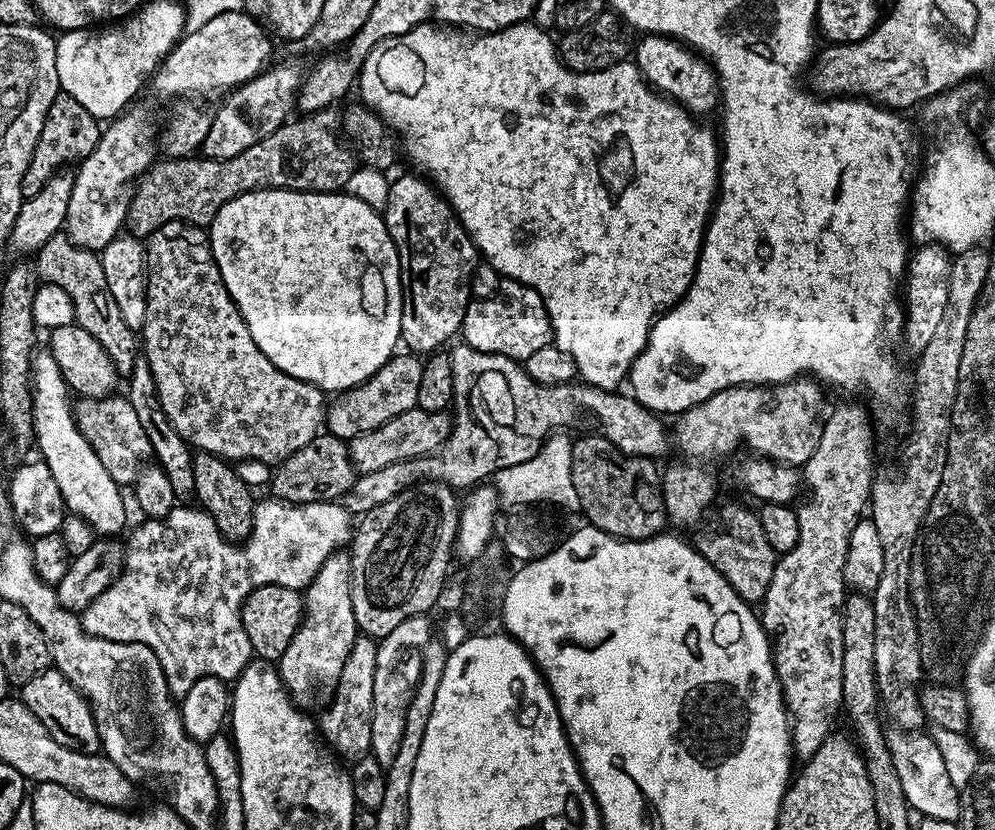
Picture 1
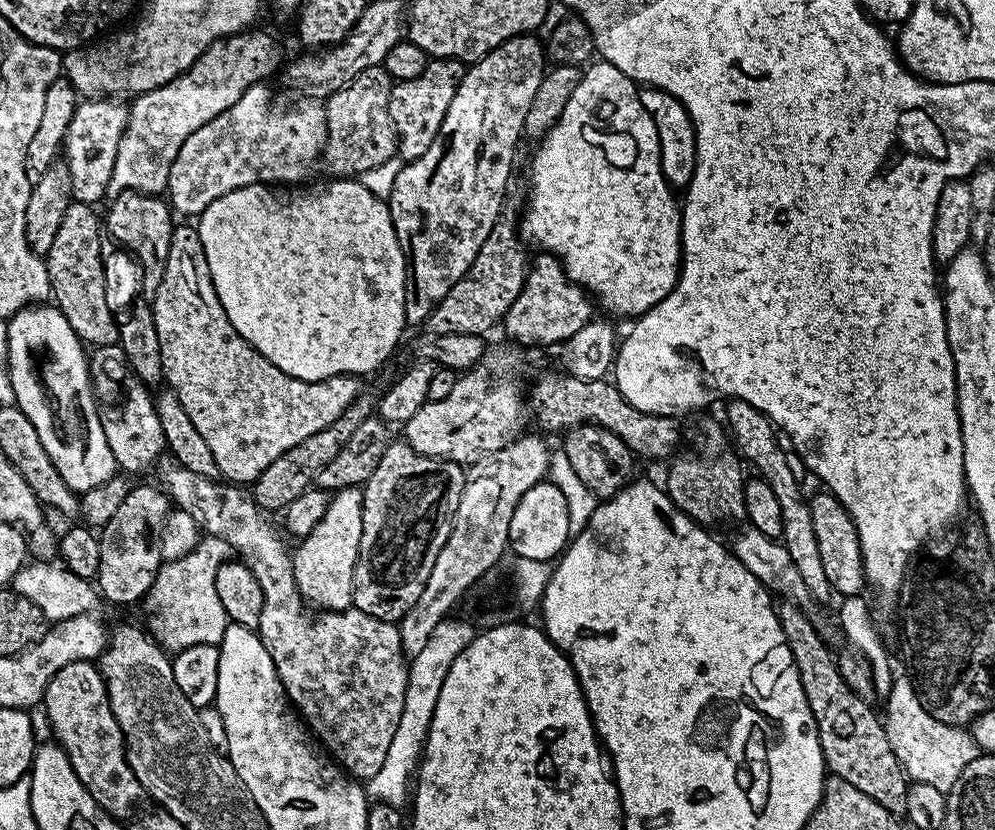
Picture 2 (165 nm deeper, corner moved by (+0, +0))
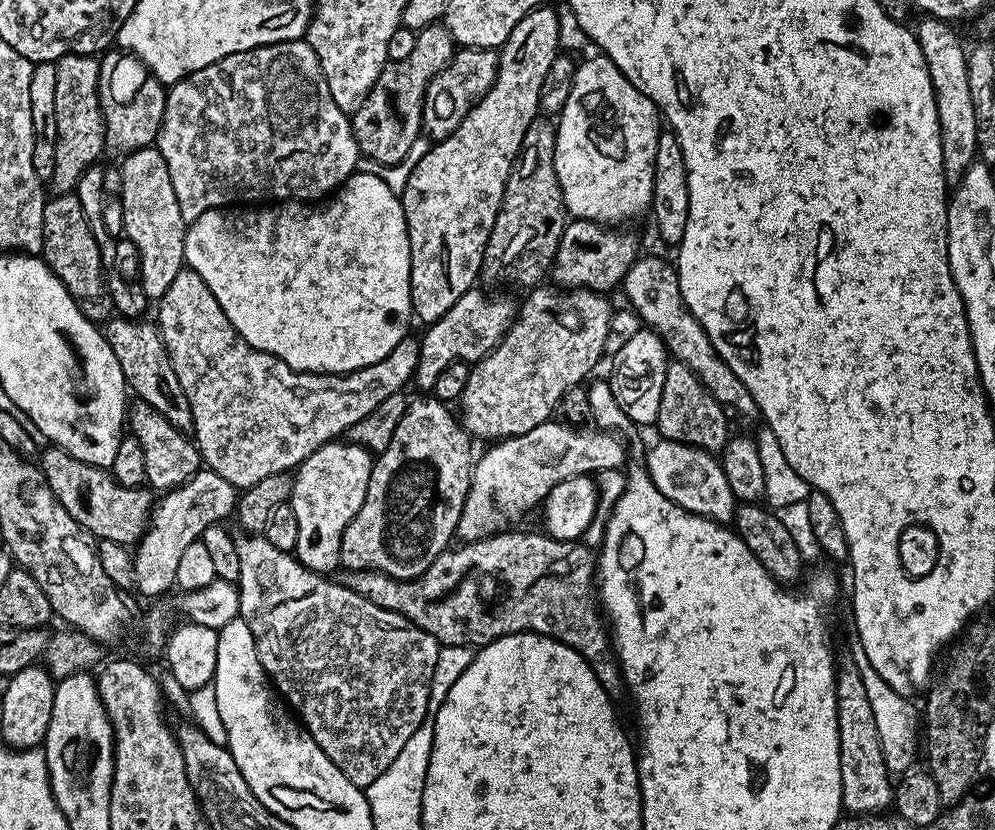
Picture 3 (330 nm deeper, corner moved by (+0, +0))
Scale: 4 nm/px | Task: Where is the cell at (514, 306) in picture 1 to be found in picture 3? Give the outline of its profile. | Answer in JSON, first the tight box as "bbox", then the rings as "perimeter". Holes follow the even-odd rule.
{"bbox":[551,219,642,294],"perimeter":[[[569,219],[552,262],[551,283],[564,290],[587,288],[601,294],[611,293],[611,288],[619,289],[630,266],[642,252],[639,238],[624,228],[627,227],[601,224],[599,220]]]}

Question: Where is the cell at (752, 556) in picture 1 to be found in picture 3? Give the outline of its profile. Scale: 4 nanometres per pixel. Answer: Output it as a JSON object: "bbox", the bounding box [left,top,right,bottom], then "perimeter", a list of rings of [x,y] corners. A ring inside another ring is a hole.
{"bbox":[654,359,730,454],"perimeter":[[[673,359],[666,370],[666,382],[662,382],[662,398],[658,402],[658,414],[654,427],[665,440],[673,440],[679,444],[689,444],[701,448],[703,452],[719,454],[724,451],[726,442],[730,439],[728,432],[728,416],[725,405],[719,404],[702,386],[702,382],[682,361]]]}

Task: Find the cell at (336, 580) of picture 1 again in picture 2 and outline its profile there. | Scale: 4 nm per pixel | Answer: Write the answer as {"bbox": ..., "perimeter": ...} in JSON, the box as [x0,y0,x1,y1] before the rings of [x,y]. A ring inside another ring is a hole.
{"bbox":[291,487,364,612],"perimeter":[[[359,487],[340,489],[329,499],[326,514],[322,514],[318,526],[303,536],[291,553],[296,588],[309,605],[317,604],[317,609],[337,612],[353,607],[354,570],[362,542],[363,509],[364,494]]]}

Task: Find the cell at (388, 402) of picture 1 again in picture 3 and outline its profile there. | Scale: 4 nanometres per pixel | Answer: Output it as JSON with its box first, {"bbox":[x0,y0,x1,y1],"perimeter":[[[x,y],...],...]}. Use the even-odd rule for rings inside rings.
{"bbox":[414,290,517,393],"perimeter":[[[479,290],[462,294],[462,298],[458,298],[458,302],[454,302],[446,314],[442,314],[442,318],[423,329],[424,337],[419,337],[420,353],[414,377],[414,384],[420,387],[419,391],[431,393],[438,374],[442,374],[442,370],[446,370],[446,366],[450,366],[453,360],[462,360],[471,366],[494,351],[512,327],[517,311],[517,301],[512,301],[508,296],[487,296]]]}

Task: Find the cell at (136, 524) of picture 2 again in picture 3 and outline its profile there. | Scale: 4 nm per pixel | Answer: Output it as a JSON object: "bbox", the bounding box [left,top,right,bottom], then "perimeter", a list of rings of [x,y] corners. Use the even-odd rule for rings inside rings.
{"bbox":[134,466,237,596],"perimeter":[[[207,466],[193,474],[187,484],[163,493],[152,509],[148,529],[134,548],[135,591],[144,596],[160,596],[163,592],[173,591],[178,578],[178,561],[182,559],[186,546],[201,539],[211,524],[220,524],[226,516],[231,517],[237,511],[237,499],[235,486]]]}

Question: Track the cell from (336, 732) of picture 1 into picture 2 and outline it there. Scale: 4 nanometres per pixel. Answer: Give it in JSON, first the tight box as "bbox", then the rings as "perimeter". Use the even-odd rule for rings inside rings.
{"bbox":[155,454,409,782],"perimeter":[[[168,454],[156,461],[155,472],[157,485],[167,493],[173,505],[179,511],[190,514],[190,518],[194,518],[194,522],[198,522],[207,535],[221,536],[235,551],[237,548],[248,567],[256,573],[258,586],[262,586],[264,595],[258,635],[273,659],[291,705],[314,733],[316,740],[349,776],[360,782],[374,778],[390,751],[394,730],[398,730],[398,721],[402,719],[402,702],[406,702],[409,661],[404,655],[399,627],[391,620],[379,620],[354,606],[344,612],[324,610],[316,614],[320,616],[304,612],[306,601],[296,588],[290,548],[280,541],[281,533],[276,533],[264,521],[265,513],[243,487],[231,482],[202,478],[202,474],[191,473]],[[220,499],[224,499],[220,512],[212,512],[207,516],[204,511],[214,507],[216,500]]]}

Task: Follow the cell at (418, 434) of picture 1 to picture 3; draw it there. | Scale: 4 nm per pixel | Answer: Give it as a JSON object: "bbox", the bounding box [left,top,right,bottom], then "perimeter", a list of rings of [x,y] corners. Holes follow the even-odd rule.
{"bbox":[458,286,614,442],"perimeter":[[[537,286],[525,295],[528,297],[525,298],[524,304],[522,300],[522,303],[519,305],[516,318],[512,321],[512,327],[508,329],[508,333],[501,340],[499,346],[494,351],[489,352],[487,356],[483,356],[483,358],[471,365],[470,382],[466,382],[466,390],[462,390],[458,401],[458,419],[464,425],[464,431],[468,433],[469,437],[477,438],[476,436],[481,436],[482,439],[488,440],[487,442],[499,442],[508,439],[509,436],[526,434],[530,430],[534,430],[534,426],[539,424],[549,423],[553,419],[554,413],[559,409],[562,394],[566,394],[566,390],[571,388],[581,387],[593,375],[591,372],[595,370],[596,363],[602,358],[605,359],[604,347],[606,346],[608,331],[610,330],[610,318],[614,311],[613,305],[608,305],[609,297],[598,292],[590,292],[587,288],[561,290],[556,286],[544,287]]]}

